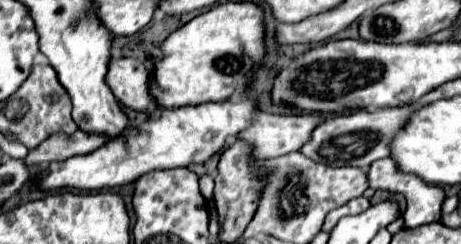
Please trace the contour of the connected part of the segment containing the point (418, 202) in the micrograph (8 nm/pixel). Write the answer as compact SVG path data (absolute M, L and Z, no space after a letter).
M381 158L381 160L373 162L371 168L369 168L367 178L369 178L369 186L375 188L375 190L397 192L397 194L403 194L407 198L407 208L405 208L405 218L403 218L407 228L417 228L417 226L423 226L423 224L431 224L431 222L441 218L441 204L443 204L443 198L445 198L443 190L439 186L427 184L425 180L417 178L415 174L401 172L393 158Z

